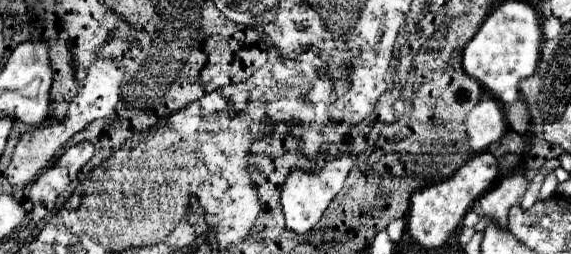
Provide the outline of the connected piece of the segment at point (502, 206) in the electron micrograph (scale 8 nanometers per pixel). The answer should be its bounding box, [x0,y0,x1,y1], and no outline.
[475,173,529,231]

